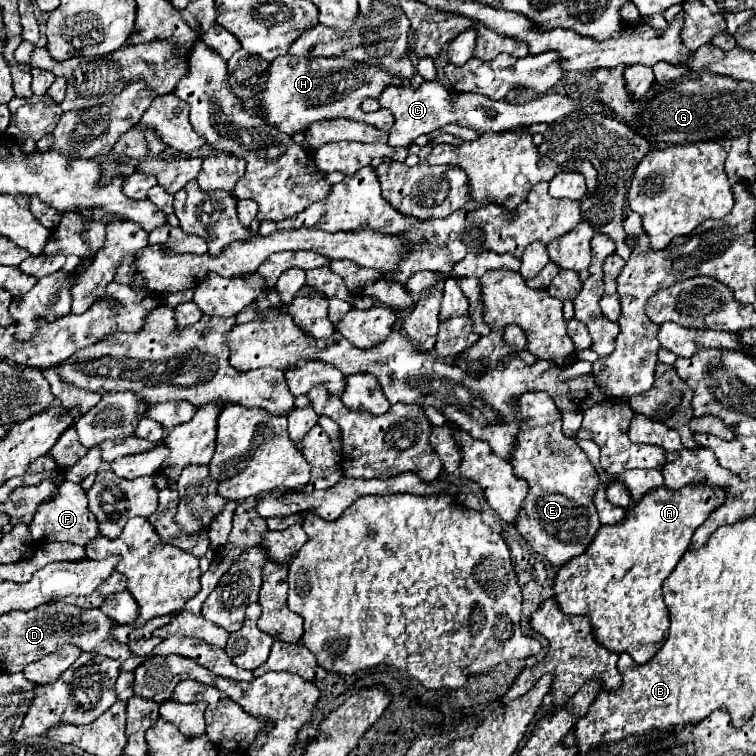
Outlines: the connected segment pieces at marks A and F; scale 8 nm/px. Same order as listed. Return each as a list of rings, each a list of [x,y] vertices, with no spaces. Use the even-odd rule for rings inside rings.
[[[662,485],[654,491],[648,491],[634,507],[626,511],[622,523],[602,525],[584,553],[560,567],[554,579],[554,597],[560,609],[570,615],[588,615],[594,637],[610,651],[628,653],[636,663],[648,663],[666,641],[670,625],[668,607],[662,597],[662,583],[688,551],[696,527],[700,527],[708,519],[710,511],[718,509],[726,497],[728,491],[710,485],[686,485],[678,491],[666,489]]]
[[[64,481],[62,491],[58,491],[58,499],[54,499],[54,503],[42,503],[38,513],[34,515],[30,523],[30,533],[38,545],[52,541],[70,541],[76,545],[90,543],[94,537],[98,537],[98,521],[88,511],[86,491],[72,481]]]

